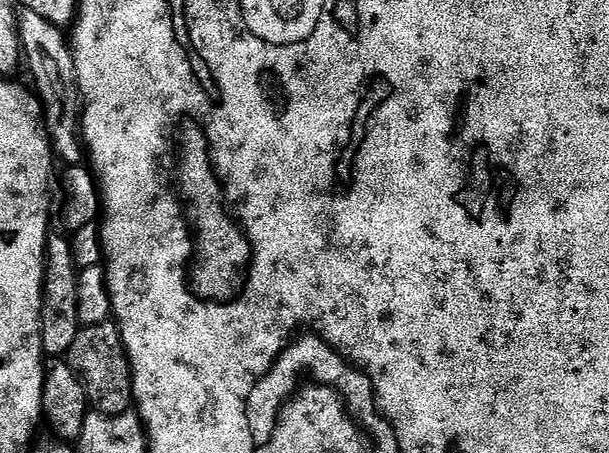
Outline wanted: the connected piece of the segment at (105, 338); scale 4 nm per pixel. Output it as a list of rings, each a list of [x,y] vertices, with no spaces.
[[[110,321],[82,327],[67,356],[69,367],[81,378],[89,406],[101,415],[121,415],[134,406],[133,367],[123,345],[121,330]]]

